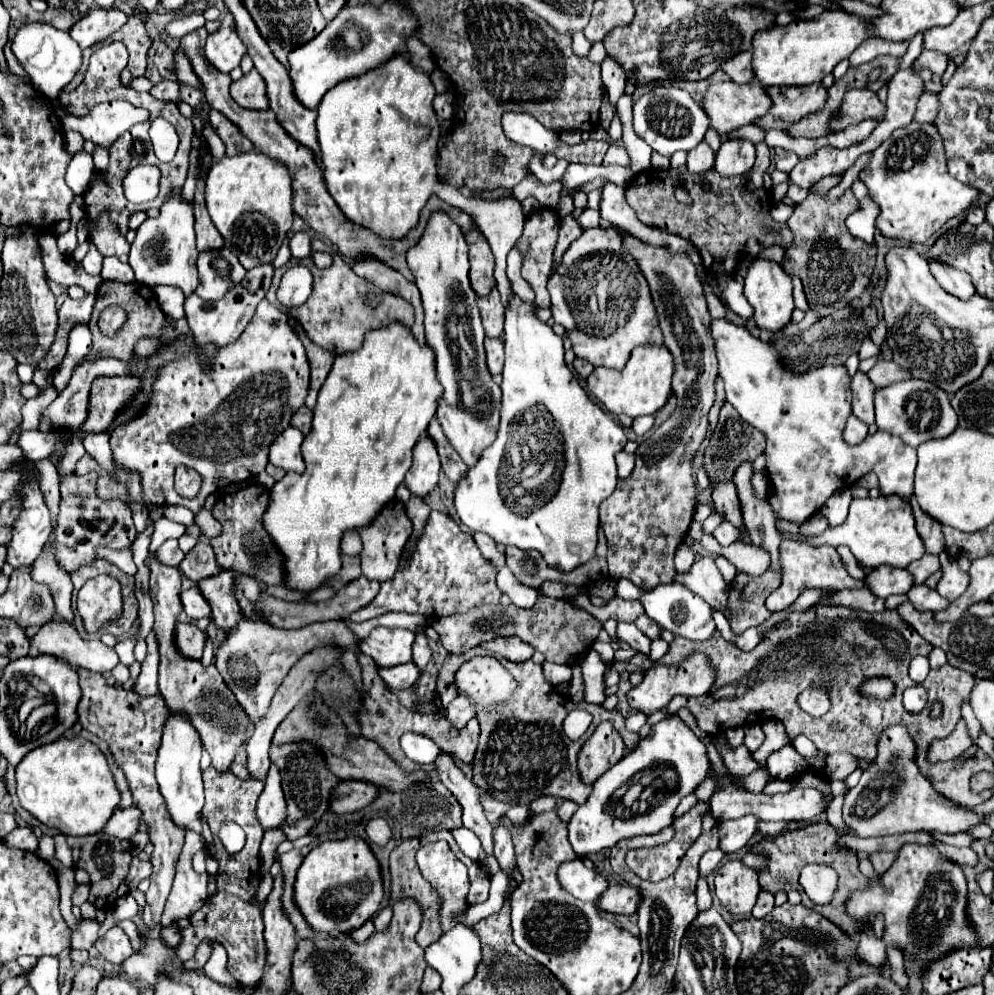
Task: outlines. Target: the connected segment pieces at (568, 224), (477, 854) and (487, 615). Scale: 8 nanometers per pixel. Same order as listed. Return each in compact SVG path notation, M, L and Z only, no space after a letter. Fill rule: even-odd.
M568 215L561 220L561 230L559 230L559 240L553 252L553 270L561 264L561 258L565 254L565 250L569 248L571 242L575 242L579 236L583 234L583 230L579 228L579 224L575 222L573 215Z
M455 828L453 832L453 838L457 844L461 844L461 850L465 856L481 862L485 858L485 852L483 852L483 846L479 842L479 838L471 832L471 830L465 830L465 828Z
M541 596L531 610L523 610L517 606L477 606L477 610L469 610L469 614L453 614L449 618L437 618L431 624L439 636L441 644L449 654L465 654L467 650L479 646L481 642L491 640L493 636L519 636L523 642L533 646L533 650L541 652L547 662L555 664L573 664L579 660L579 644L589 646L599 635L603 624L593 618L589 612L573 606L566 599L547 598Z

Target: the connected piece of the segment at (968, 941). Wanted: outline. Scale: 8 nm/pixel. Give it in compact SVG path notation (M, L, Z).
M903 844L899 850L899 858L893 866L881 876L883 886L871 884L867 890L851 894L847 912L863 920L867 916L885 914L885 936L879 940L877 936L861 934L857 954L871 966L887 964L885 946L901 946L907 970L911 974L919 974L919 968L945 956L953 948L973 948L977 946L977 932L969 924L965 916L967 904L967 882L959 866L951 860L941 858L935 846L925 844Z

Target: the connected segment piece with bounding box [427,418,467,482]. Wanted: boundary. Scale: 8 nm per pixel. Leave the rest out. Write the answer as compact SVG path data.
M433 418L433 422L429 422L427 434L433 438L433 442L437 446L443 472L447 474L449 480L459 482L463 478L463 474L467 472L467 466L465 466L465 462L461 462L461 456L453 450L453 446L449 446L449 440L445 438L445 434L443 434L441 424L437 422L437 418Z

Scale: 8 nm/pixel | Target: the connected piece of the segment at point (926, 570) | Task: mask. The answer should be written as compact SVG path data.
M925 554L923 558L919 558L917 562L911 562L907 566L907 570L911 572L915 584L923 584L927 580L927 576L931 576L933 572L937 572L941 568L939 564L939 558L933 556L933 554Z

